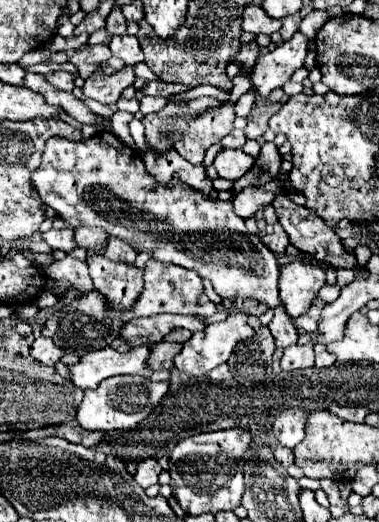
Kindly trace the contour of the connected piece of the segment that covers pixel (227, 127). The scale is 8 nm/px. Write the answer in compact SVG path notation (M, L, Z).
M231 103L205 111L195 121L191 121L191 127L185 131L181 143L173 145L175 151L181 153L181 157L185 157L189 163L201 165L205 151L233 129L233 119L235 113Z

